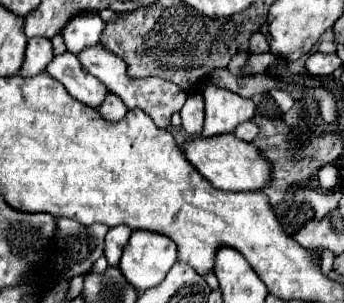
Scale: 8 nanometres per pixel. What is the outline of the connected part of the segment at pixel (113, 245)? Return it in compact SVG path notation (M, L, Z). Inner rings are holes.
M126 225L112 227L112 229L106 233L106 249L104 249L104 255L106 255L106 259L108 259L108 265L118 265L118 263L120 263L122 249L124 249L124 245L128 243L130 233L132 233L132 229L126 227Z

